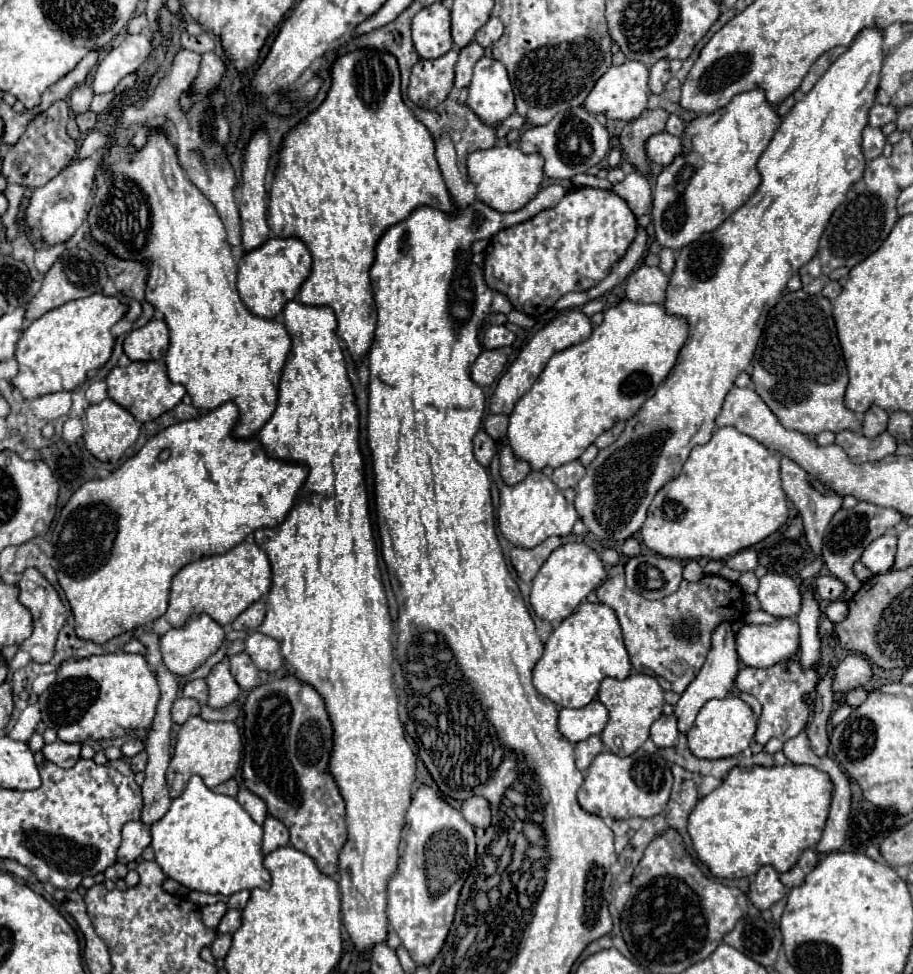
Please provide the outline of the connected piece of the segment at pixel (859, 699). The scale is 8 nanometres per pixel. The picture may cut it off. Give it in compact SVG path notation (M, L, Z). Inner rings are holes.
M863 687L851 689L851 691L847 691L847 695L845 695L845 703L847 703L849 707L859 707L865 699L867 699L867 691L865 691Z

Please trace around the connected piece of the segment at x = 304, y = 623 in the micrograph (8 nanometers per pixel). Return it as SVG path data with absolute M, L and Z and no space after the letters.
M293 299L283 307L283 323L291 335L291 353L283 367L277 409L261 427L259 441L271 457L307 465L309 477L287 519L273 529L255 531L255 543L267 553L273 575L267 595L267 615L257 631L279 641L295 677L311 685L323 697L331 719L333 751L329 773L345 799L347 821L347 843L339 851L341 913L357 953L363 955L375 947L375 943L385 943L389 935L385 911L387 883L391 875L395 875L399 859L399 837L415 781L415 753L405 739L405 729L397 713L399 701L391 673L393 625L369 515L363 455L359 451L359 409L355 405L353 385L347 377L343 349L335 333L337 319L327 305L309 307Z

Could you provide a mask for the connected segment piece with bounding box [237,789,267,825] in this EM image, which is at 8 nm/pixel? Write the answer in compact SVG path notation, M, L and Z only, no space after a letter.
M239 789L239 795L237 795L237 801L239 805L253 817L255 823L263 823L265 817L267 817L267 807L263 803L263 799L259 799L255 793L251 793L249 789Z

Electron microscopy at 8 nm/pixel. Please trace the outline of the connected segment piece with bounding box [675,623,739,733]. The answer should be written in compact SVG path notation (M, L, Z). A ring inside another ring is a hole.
M723 623L715 629L713 633L713 649L707 655L705 665L701 667L701 671L697 673L697 677L691 681L691 685L685 689L685 693L681 695L681 699L675 705L675 717L677 717L677 727L681 733L687 733L693 727L693 721L699 713L699 709L709 701L709 699L721 699L725 697L733 683L735 683L735 675L739 671L739 659L737 659L737 651L735 651L735 637L731 631L729 623Z

